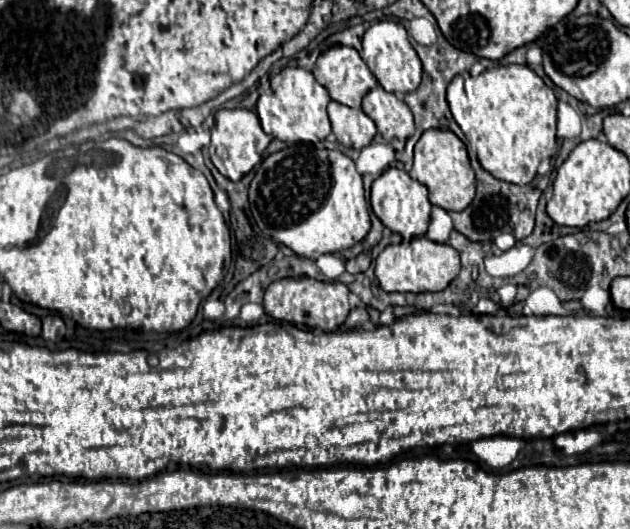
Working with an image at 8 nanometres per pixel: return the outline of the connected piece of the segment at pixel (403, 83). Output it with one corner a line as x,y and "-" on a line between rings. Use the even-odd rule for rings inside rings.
378,21
374,23
362,39
362,59
378,79
378,83
390,91
406,95
410,91
416,91
422,79
422,63
414,51
414,47
408,41
408,33
400,23
394,21

